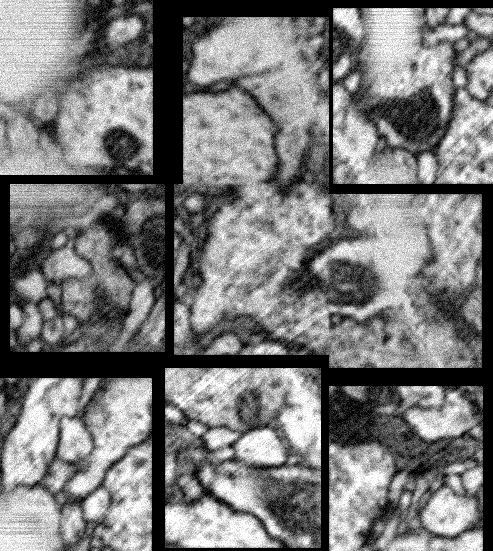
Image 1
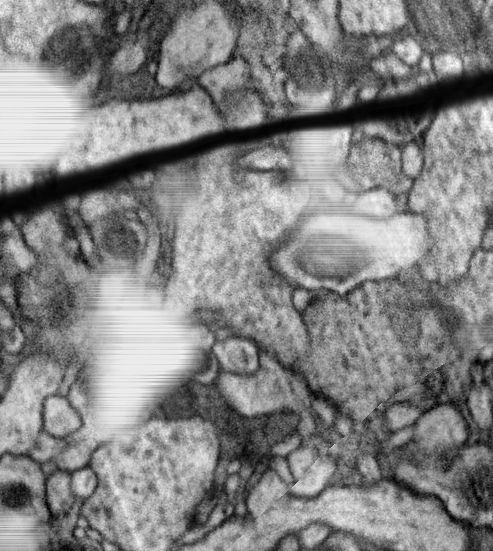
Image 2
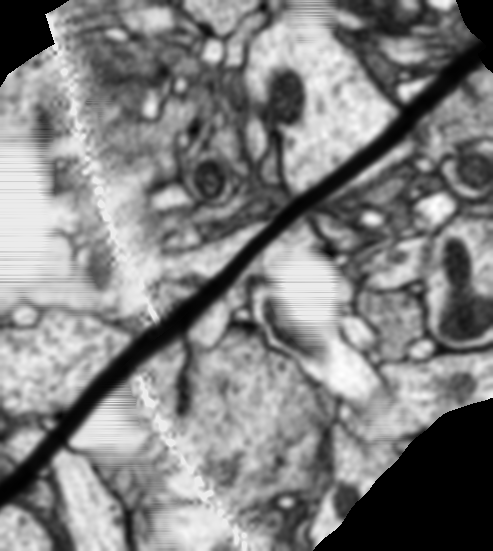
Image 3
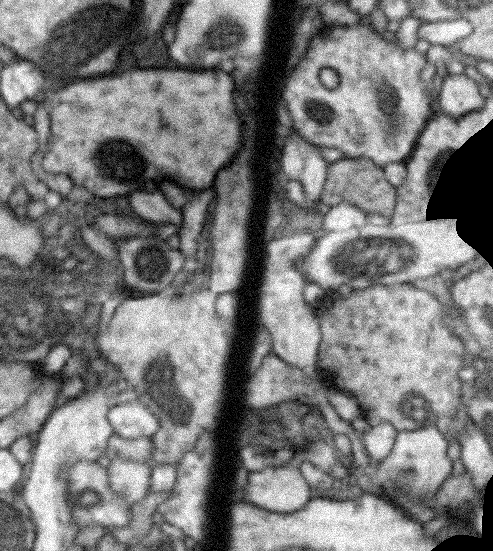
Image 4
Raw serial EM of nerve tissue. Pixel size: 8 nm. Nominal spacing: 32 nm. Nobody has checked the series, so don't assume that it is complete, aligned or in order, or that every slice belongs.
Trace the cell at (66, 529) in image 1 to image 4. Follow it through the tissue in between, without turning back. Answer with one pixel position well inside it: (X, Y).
(128, 475)

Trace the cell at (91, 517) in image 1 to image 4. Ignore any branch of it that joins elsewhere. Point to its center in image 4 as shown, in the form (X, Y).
(165, 473)

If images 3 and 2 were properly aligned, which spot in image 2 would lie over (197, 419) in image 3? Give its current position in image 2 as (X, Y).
(351, 399)

